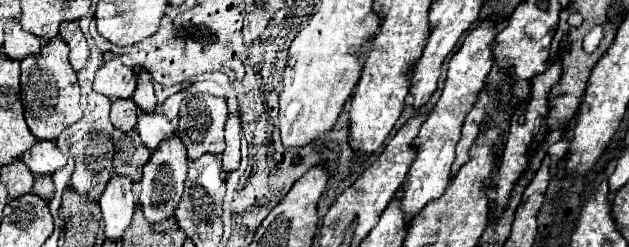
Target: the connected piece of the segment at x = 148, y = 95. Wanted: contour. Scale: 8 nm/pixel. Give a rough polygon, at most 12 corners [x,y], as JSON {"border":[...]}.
{"border":[[148,72],[138,78],[132,100],[140,110],[154,112],[156,96]]}

